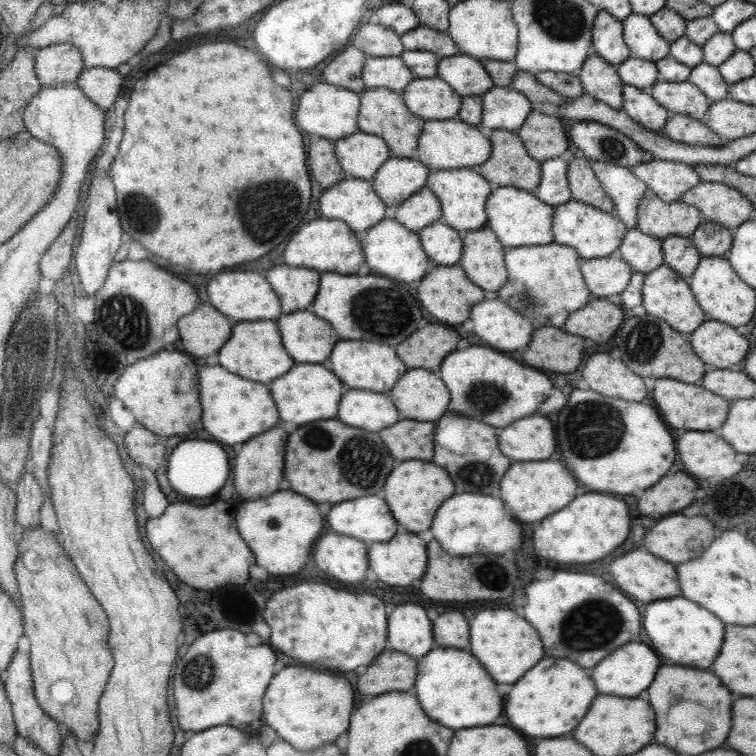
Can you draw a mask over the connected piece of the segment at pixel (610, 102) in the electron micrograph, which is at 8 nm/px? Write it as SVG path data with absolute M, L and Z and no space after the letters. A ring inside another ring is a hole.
M592 52L585 58L578 77L583 92L591 98L614 109L622 108L623 82L617 75L616 66Z

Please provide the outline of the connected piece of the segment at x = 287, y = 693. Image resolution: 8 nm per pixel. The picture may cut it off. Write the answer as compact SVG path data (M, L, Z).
M285 666L271 678L263 694L263 720L295 750L305 752L333 742L345 732L353 706L353 688L345 678L313 672L303 666Z

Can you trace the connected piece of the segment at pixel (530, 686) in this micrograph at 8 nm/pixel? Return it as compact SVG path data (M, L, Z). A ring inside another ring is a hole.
M541 658L523 678L519 678L505 696L505 716L519 732L535 738L553 738L569 734L583 718L597 690L589 674L563 658Z

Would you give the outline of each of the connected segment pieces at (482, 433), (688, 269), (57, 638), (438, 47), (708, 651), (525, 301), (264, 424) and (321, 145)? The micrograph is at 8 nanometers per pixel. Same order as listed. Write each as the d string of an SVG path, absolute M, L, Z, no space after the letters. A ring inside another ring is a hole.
M451 412L443 414L435 422L435 434L433 434L433 464L447 470L449 478L455 484L455 492L479 492L479 494L491 494L499 488L499 480L509 468L509 458L505 458L498 447L497 432L493 426L487 426L483 422L475 422L471 418L455 416Z
M667 235L661 239L663 264L674 270L682 278L689 278L701 260L692 238Z
M39 526L29 531L21 530L17 548L17 559L13 565L21 603L23 634L29 640L29 661L32 685L37 704L45 714L58 722L62 730L75 736L76 740L91 740L98 729L98 700L103 694L107 678L113 669L113 655L107 646L109 619L79 576L72 561L57 544L53 532L43 532ZM57 680L69 680L75 688L75 696L67 704L57 704L49 696L49 686Z
M423 25L401 35L400 42L404 50L427 51L439 58L459 53L446 30L437 31Z
M681 596L655 600L655 602L647 604L641 626L647 634L653 650L659 656L671 660L673 664L683 664L683 666L695 666L695 668L711 666L711 662L717 656L721 642L723 642L723 624L713 614L709 614L709 610L705 610Z
M555 242L537 246L507 247L504 250L505 284L493 294L511 309L523 314L533 326L561 328L565 318L592 298L580 271L579 255L570 246Z
M203 366L199 370L199 400L203 406L203 428L213 438L229 446L245 442L251 436L259 434L259 430L265 432L273 428L277 422L281 422L277 416L277 406L267 386L249 382L228 370L223 370L222 366Z
M317 138L317 142L307 148L307 160L309 172L319 182L321 189L329 188L346 177L334 155L334 141Z

